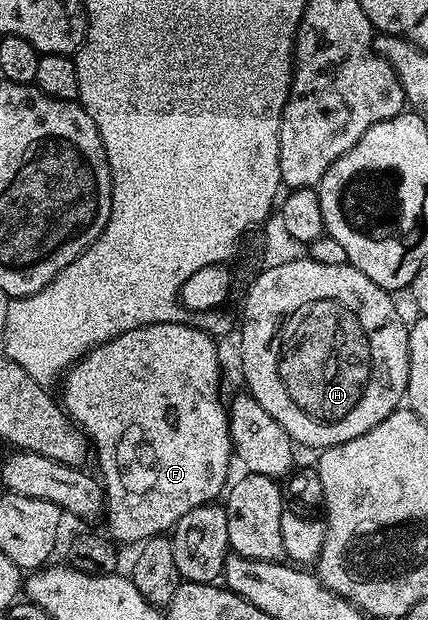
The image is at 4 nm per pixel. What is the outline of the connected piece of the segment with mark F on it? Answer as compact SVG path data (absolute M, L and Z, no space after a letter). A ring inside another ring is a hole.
M170 321L169 323L146 325L140 329L125 331L114 337L113 340L99 345L96 349L90 349L82 361L72 365L62 378L61 404L66 409L67 416L87 434L90 444L93 446L94 460L95 457L99 460L100 471L98 470L98 472L101 474L101 484L105 494L105 518L107 517L108 529L106 532L116 542L142 543L151 537L166 534L175 528L181 515L189 515L189 511L193 511L193 507L212 504L218 498L215 496L219 492L219 496L224 492L225 486L228 484L227 472L231 469L231 461L233 465L233 450L231 432L229 431L229 409L225 401L219 398L219 349L215 345L218 345L216 338L201 329L196 329L191 323Z

